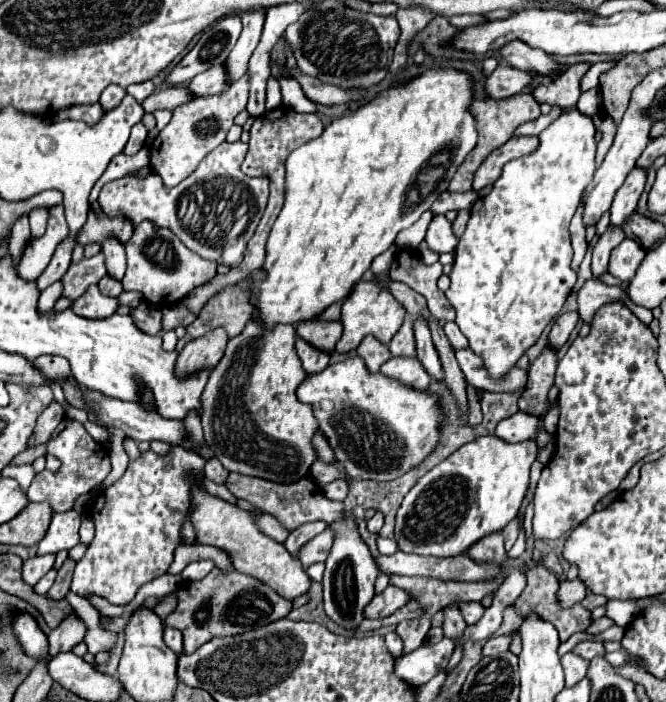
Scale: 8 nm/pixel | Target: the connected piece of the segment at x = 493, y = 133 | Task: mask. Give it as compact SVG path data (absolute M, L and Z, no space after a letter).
M523 92L523 94L517 94L517 96L511 96L511 98L503 98L503 100L491 100L491 98L485 98L485 100L473 100L473 112L479 120L479 144L469 152L469 156L465 158L465 162L459 166L459 172L453 176L451 184L449 184L449 192L471 192L473 190L473 176L477 172L477 168L483 164L483 160L497 148L501 148L517 130L517 126L529 122L529 120L535 120L541 116L539 112L539 102L529 94L529 92Z

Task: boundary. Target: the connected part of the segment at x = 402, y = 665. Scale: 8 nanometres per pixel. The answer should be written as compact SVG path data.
M443 638L437 644L431 646L421 646L411 654L395 658L393 672L401 680L409 684L427 684L433 676L443 672L451 660L451 654L455 652L455 640Z

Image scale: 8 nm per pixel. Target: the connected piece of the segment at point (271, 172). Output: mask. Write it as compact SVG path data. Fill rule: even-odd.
M279 106L271 112L265 112L263 116L259 116L253 126L251 126L251 140L249 140L249 152L241 164L241 170L247 174L247 176L265 176L271 180L271 196L269 196L269 204L265 208L265 214L255 230L255 234L251 236L249 244L247 244L247 252L245 252L245 260L237 266L237 268L231 268L227 274L217 274L211 282L191 290L187 294L187 298L183 300L185 306L193 312L193 314L199 314L201 308L207 304L207 300L211 300L217 292L221 292L223 288L231 286L231 284L237 284L237 280L243 280L245 276L249 276L249 272L253 272L255 268L261 268L263 262L265 262L265 246L267 246L267 236L271 232L271 224L275 222L275 216L279 214L279 208L283 206L283 164L287 160L287 156L299 148L301 144L305 144L307 140L319 136L323 132L323 124L319 120L317 114L299 114L295 110L291 110L289 106Z

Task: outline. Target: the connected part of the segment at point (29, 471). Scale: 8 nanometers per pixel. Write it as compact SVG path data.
M23 464L23 466L5 466L1 474L3 474L5 478L17 480L19 486L21 486L21 490L27 492L27 488L29 488L33 476L35 476L35 470L33 470L31 464Z

